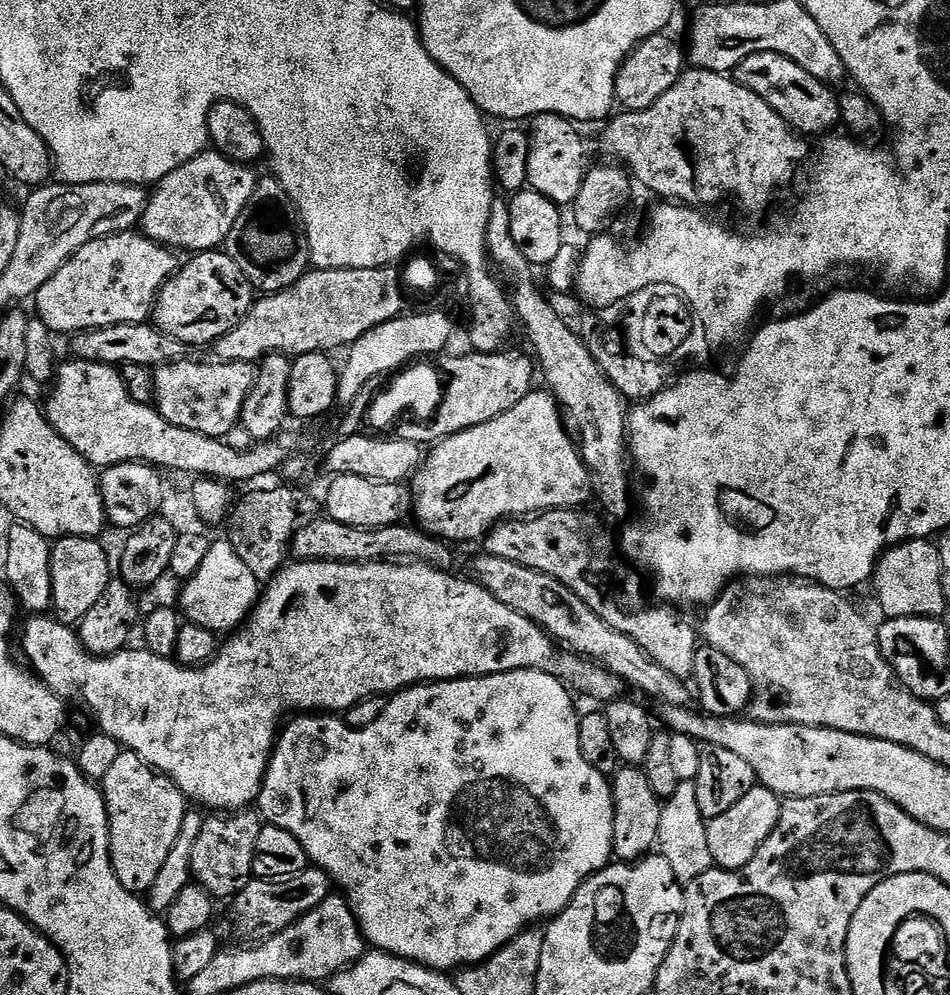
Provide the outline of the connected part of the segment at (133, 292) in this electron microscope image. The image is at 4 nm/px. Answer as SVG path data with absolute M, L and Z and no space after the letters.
M136 230L98 238L79 248L62 270L36 291L35 315L46 322L53 334L79 334L106 326L143 324L153 315L156 298L165 282L178 271L176 256L173 249Z

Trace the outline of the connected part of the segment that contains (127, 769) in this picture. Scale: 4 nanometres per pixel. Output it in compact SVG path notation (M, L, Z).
M121 751L110 774L102 781L104 801L108 807L108 825L110 826L110 850L112 865L118 874L118 882L126 886L126 890L137 894L146 894L154 886L158 874L162 874L162 866L166 866L166 858L181 843L180 831L184 828L184 815L190 807L189 801L172 779L163 772L156 771L138 754Z

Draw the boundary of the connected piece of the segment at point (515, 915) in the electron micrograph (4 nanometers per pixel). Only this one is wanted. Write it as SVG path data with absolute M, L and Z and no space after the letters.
M519 668L513 672L503 672L502 674L467 676L464 680L437 680L427 684L414 684L411 688L405 688L395 693L388 700L382 718L378 718L378 722L374 722L365 728L351 728L347 722L336 714L297 715L295 718L289 719L279 733L276 749L272 752L272 761L268 764L268 773L264 776L264 784L260 788L259 811L267 823L276 824L282 830L290 830L290 834L294 834L298 838L298 842L302 842L309 861L315 867L324 871L327 876L332 877L333 885L346 897L348 904L352 907L352 913L356 916L356 921L360 923L360 929L364 932L365 941L373 949L387 952L390 956L400 956L404 960L411 960L413 964L423 964L425 968L433 970L449 970L448 968L463 970L469 966L482 964L484 961L491 959L500 948L507 947L508 943L516 936L519 936L521 932L539 925L536 924L539 920L548 922L559 916L564 907L576 897L576 891L596 872L601 872L603 868L607 868L613 859L612 847L614 846L616 802L615 798L612 797L612 786L609 777L597 770L584 756L582 742L580 741L581 713L576 712L576 704L572 699L574 699L574 696L569 685L565 684L563 680L559 680L557 676L551 676L533 668Z

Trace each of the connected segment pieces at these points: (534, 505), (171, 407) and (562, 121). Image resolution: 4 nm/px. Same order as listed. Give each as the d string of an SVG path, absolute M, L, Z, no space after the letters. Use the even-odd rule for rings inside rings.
M534 390L518 406L484 425L462 430L439 441L427 453L410 480L414 520L428 535L445 542L479 541L493 526L509 518L523 518L552 508L579 509L590 500L590 473L575 440L564 426L556 397L547 390Z
M185 358L155 369L155 407L160 416L174 426L182 426L198 434L225 438L240 424L246 398L256 385L257 365L243 364L237 360L229 364L199 364L192 359Z
M552 113L533 117L531 124L532 128L528 132L531 148L527 185L558 205L568 206L575 203L588 169L586 148L576 130L577 125L564 116Z

